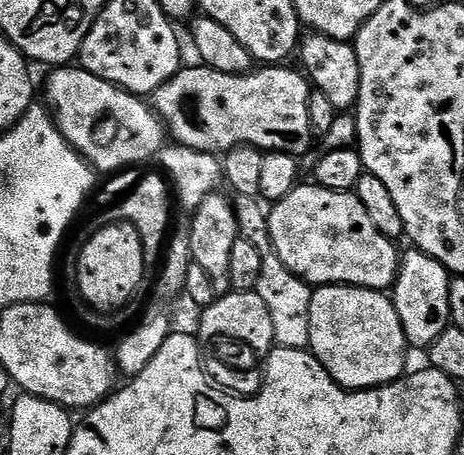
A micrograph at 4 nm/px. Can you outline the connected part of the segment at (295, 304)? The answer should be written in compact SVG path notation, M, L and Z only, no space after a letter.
M236 195L233 200L240 237L256 245L262 252L261 275L255 292L261 296L269 308L274 324L275 343L281 347L294 350L308 349L309 340L309 304L312 302L314 291L306 280L302 280L280 260L270 236L269 217L266 209L258 199Z

